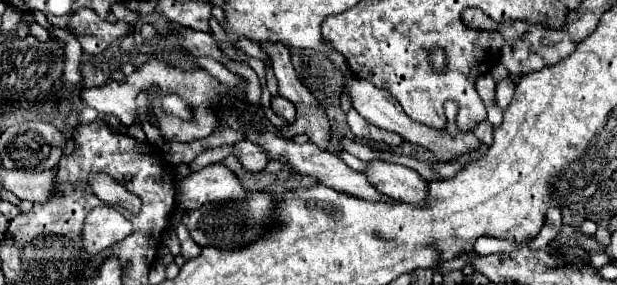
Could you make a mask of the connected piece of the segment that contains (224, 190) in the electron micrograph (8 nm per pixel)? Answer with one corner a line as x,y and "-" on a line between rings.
212,163
200,171
192,171
176,183
176,203
180,209
198,209
202,203
244,197
246,191
242,183
222,163

